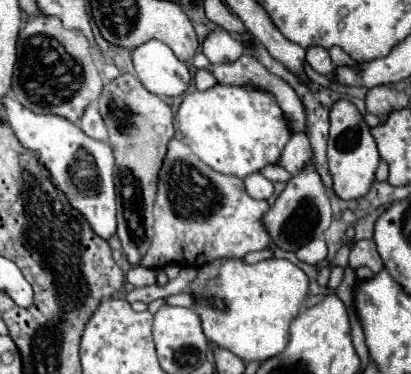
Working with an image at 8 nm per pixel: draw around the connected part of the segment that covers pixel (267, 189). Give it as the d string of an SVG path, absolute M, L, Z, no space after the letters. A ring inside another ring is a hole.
M260 172L246 176L244 184L246 184L246 192L250 196L254 196L256 200L268 200L274 194L274 184L270 180L266 180Z

